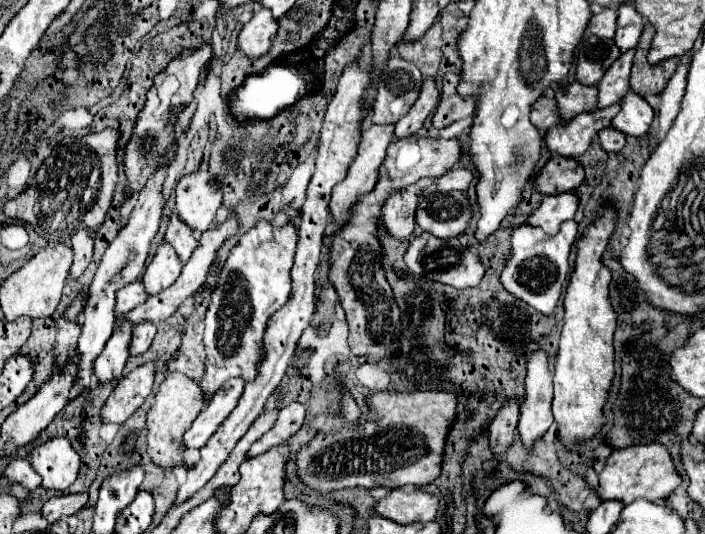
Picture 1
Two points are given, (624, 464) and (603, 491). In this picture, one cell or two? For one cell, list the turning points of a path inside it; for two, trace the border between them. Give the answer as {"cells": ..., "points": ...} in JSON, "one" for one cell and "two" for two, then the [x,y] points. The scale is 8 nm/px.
{"cells":"one","points":[[615,478]]}

